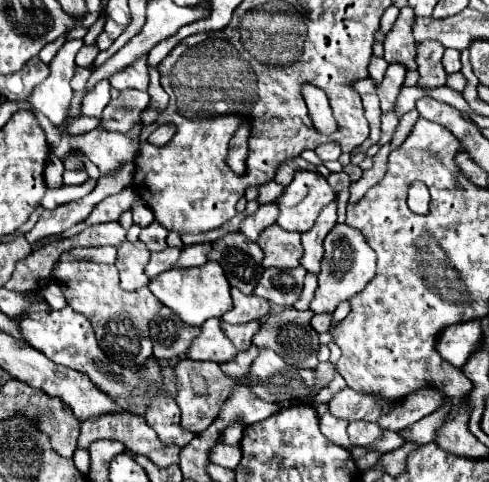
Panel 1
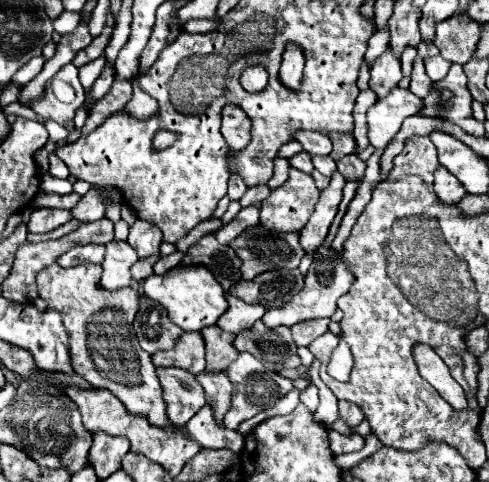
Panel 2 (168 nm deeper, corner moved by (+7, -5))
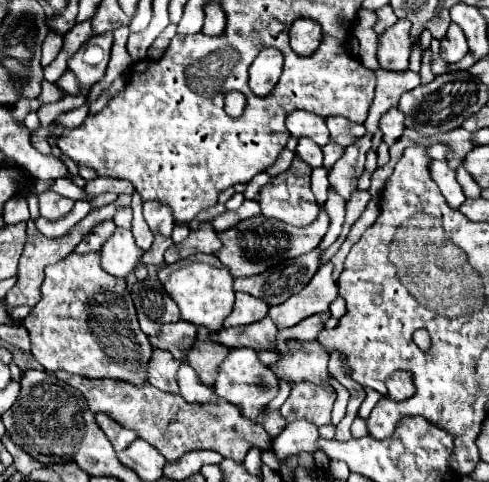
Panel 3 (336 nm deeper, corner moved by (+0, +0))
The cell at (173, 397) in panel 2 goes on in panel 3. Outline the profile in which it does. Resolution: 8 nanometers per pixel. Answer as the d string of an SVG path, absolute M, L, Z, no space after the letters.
M153 351L151 357L151 371L149 371L149 379L151 385L155 385L161 391L167 393L179 393L179 385L177 385L177 371L181 367L181 361L171 359L171 355L167 355L167 351Z

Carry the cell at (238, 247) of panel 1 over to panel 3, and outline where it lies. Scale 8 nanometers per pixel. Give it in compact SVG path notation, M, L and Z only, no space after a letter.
M201 223L197 231L189 233L187 239L183 239L179 245L173 245L167 249L165 263L175 263L181 257L189 257L193 253L215 253L221 249L221 239L217 237L211 223Z

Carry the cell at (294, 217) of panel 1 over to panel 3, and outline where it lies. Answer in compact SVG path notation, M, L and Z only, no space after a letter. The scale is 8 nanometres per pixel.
M295 157L289 171L285 171L279 177L273 177L271 183L261 189L259 205L261 205L261 213L269 219L279 219L279 221L295 225L295 227L307 227L309 223L313 223L315 217L319 215L321 207L315 201L315 195L311 191L311 167L307 163L303 163L299 157Z

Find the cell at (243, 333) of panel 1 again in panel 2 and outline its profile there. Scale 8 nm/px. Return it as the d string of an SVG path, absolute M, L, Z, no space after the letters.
M208 326L202 330L206 342L206 372L220 372L232 360L236 360L238 350L232 346L234 334L222 332L218 326Z

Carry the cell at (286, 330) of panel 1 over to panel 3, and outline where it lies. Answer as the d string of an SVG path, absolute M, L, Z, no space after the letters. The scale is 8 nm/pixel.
M265 317L251 325L221 329L219 333L213 333L213 339L225 347L251 347L255 351L277 349L277 325L271 317Z

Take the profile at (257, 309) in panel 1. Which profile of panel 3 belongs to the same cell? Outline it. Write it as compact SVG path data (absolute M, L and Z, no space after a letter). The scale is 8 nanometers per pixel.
M237 293L235 309L225 319L225 327L237 327L237 325L249 325L259 319L263 319L269 311L269 305L261 299L255 299L247 293Z

